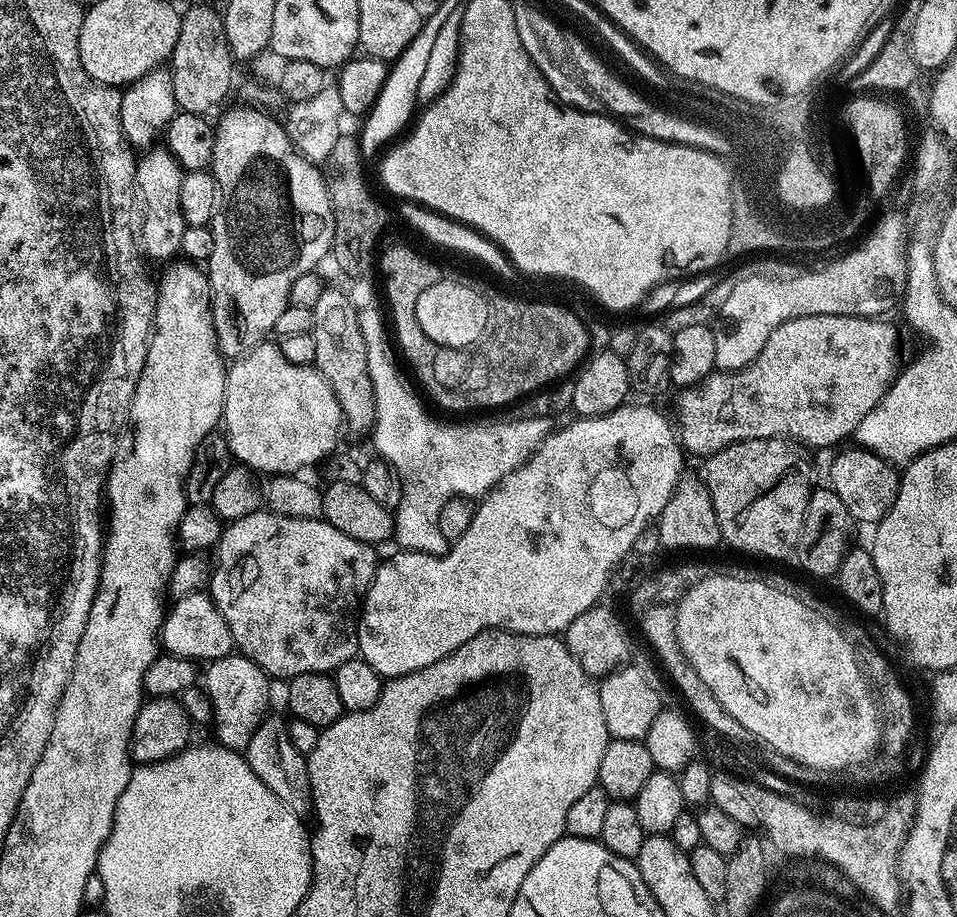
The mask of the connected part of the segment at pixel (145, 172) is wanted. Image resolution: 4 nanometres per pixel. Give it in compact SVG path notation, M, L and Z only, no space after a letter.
M156 146L136 160L134 200L138 205L138 248L152 260L168 260L180 251L182 230L186 227L178 202L178 186L184 172L167 147Z

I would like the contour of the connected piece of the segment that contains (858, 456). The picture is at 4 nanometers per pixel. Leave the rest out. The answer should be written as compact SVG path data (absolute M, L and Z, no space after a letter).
M844 446L832 460L828 468L827 483L842 498L846 510L851 514L853 521L869 526L879 524L880 519L890 510L897 492L900 491L900 476L897 469L884 460L876 452L865 446L848 448Z

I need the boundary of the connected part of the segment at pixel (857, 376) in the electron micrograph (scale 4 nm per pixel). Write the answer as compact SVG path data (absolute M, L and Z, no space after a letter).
M822 314L821 316L807 316L806 318L794 318L782 322L782 326L778 326L770 334L770 338L766 338L766 346L762 346L762 350L758 354L758 358L754 358L754 362L750 362L742 370L737 372L721 372L713 371L711 376L704 379L704 383L695 384L693 388L683 389L680 395L680 414L682 416L682 444L689 453L692 452L699 458L707 458L713 456L718 450L722 450L731 444L737 444L743 440L778 440L787 438L801 446L812 448L828 448L831 444L840 446L845 443L847 436L851 437L858 430L858 426L862 422L862 418L866 418L866 414L870 414L870 410L874 410L874 406L878 406L878 402L892 385L892 381L898 375L898 364L896 368L896 328L892 324L887 324L887 319L873 318L871 316L831 316L830 314Z

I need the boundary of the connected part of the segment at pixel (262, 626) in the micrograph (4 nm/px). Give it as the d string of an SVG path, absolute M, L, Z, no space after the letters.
M261 510L254 514L246 514L246 518L231 521L221 531L220 543L214 552L220 561L214 564L214 571L210 576L210 595L216 603L216 609L222 614L222 618L226 618L226 626L230 626L232 642L238 649L239 655L253 660L260 669L268 673L269 677L291 678L307 672L332 674L335 673L338 666L342 666L342 662L353 659L359 653L360 643L356 626L364 595L368 593L368 587L376 573L378 563L376 552L377 549L373 545L358 542L354 538L350 538L350 534L342 534L342 530L334 530L334 526L330 526L323 518L319 520L290 518L289 516L280 516L276 512Z

